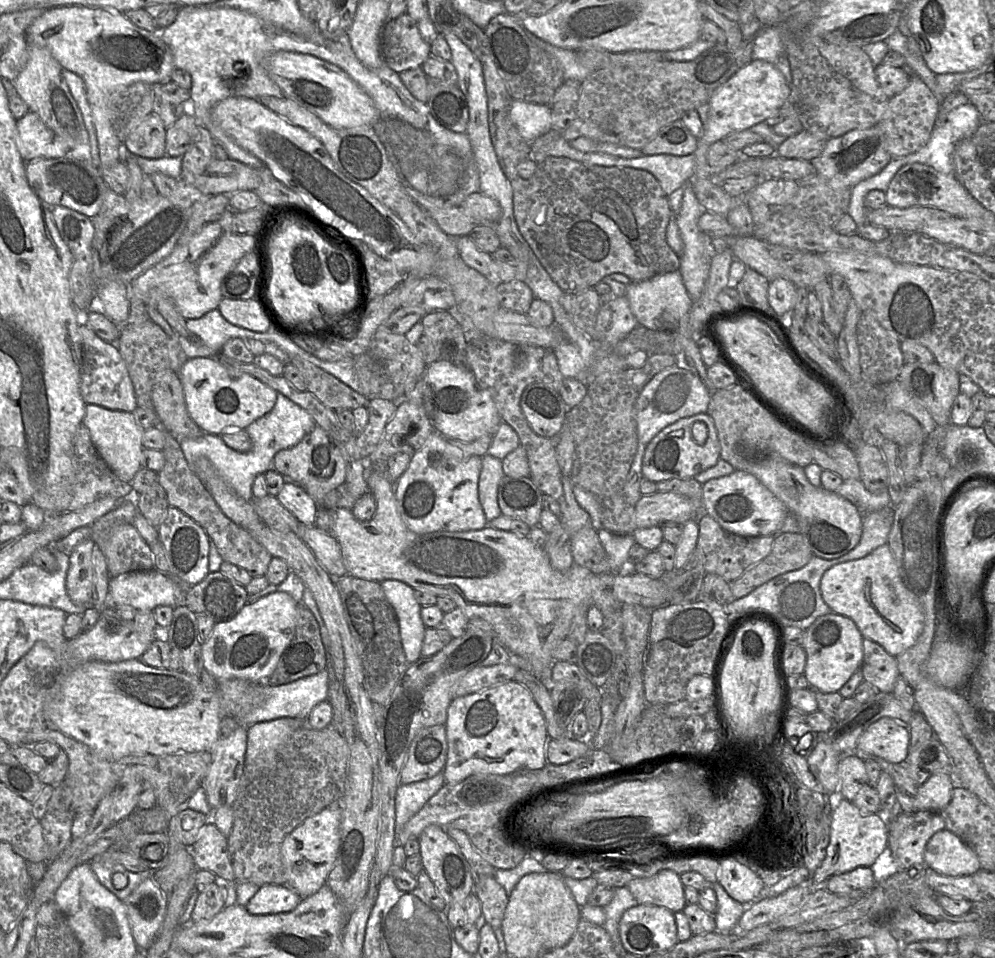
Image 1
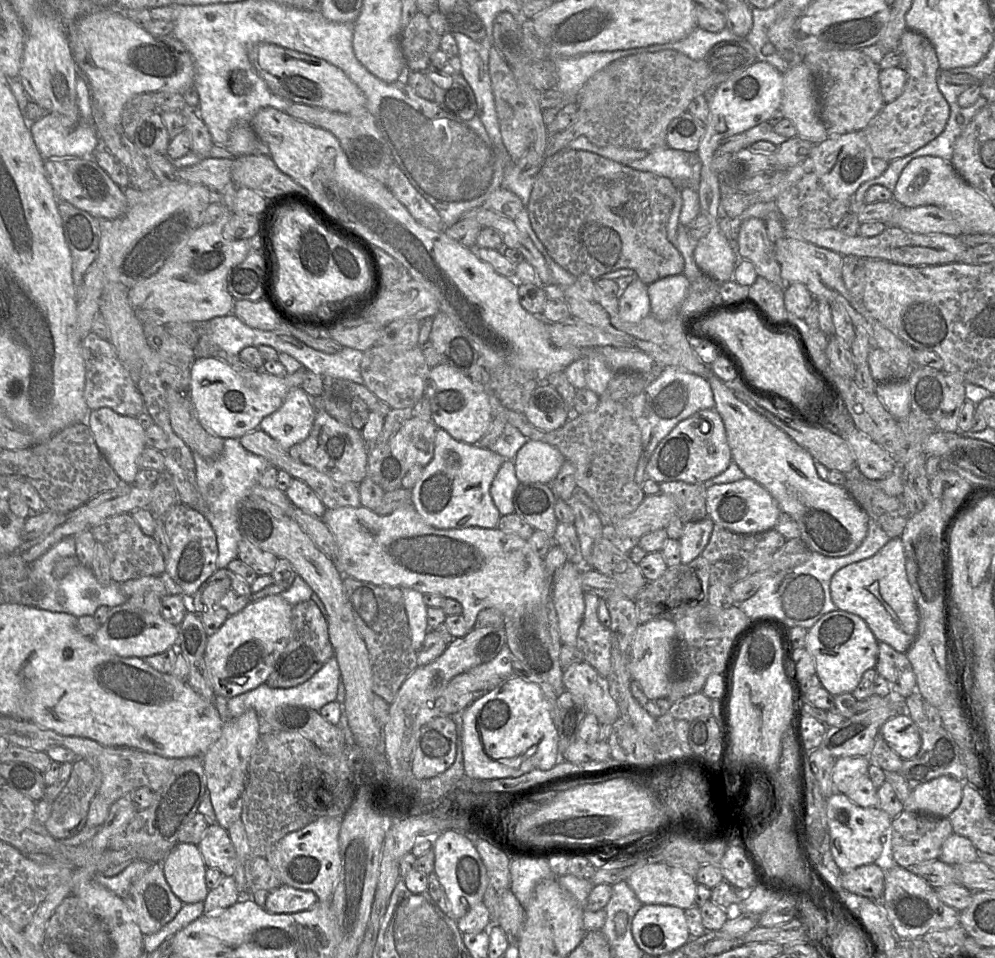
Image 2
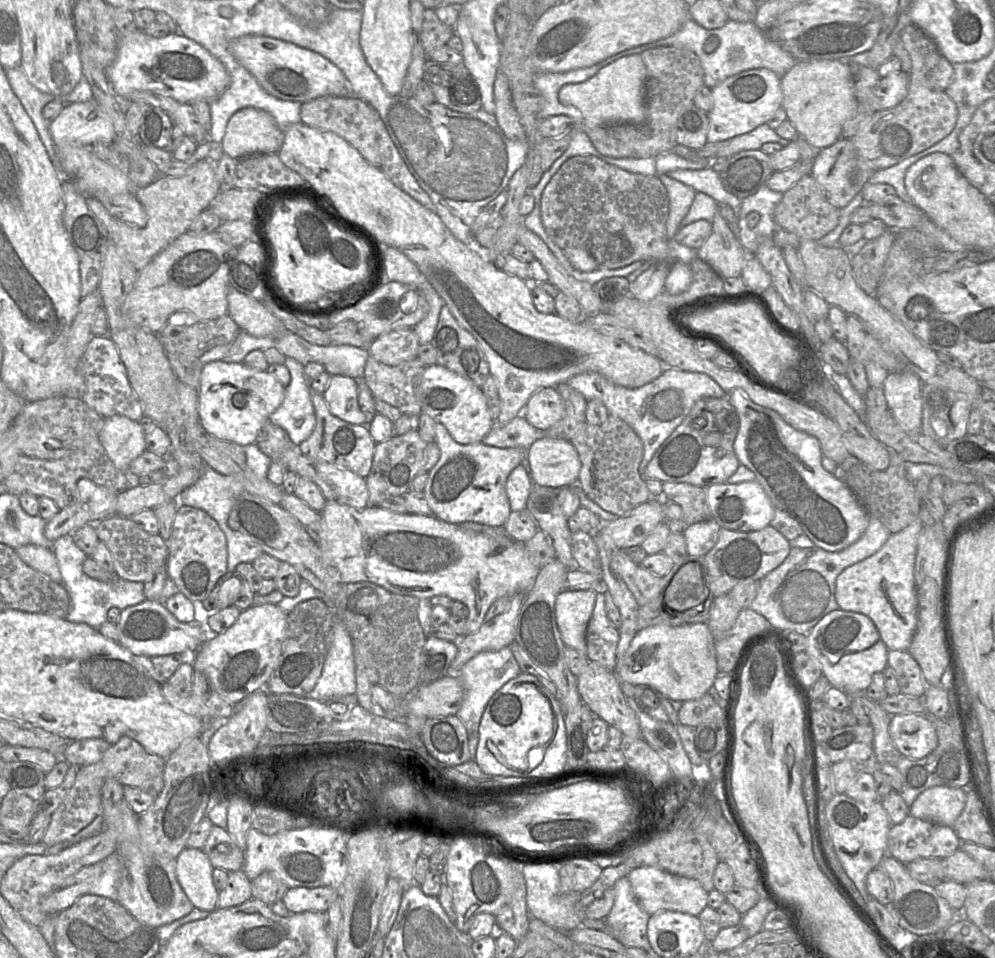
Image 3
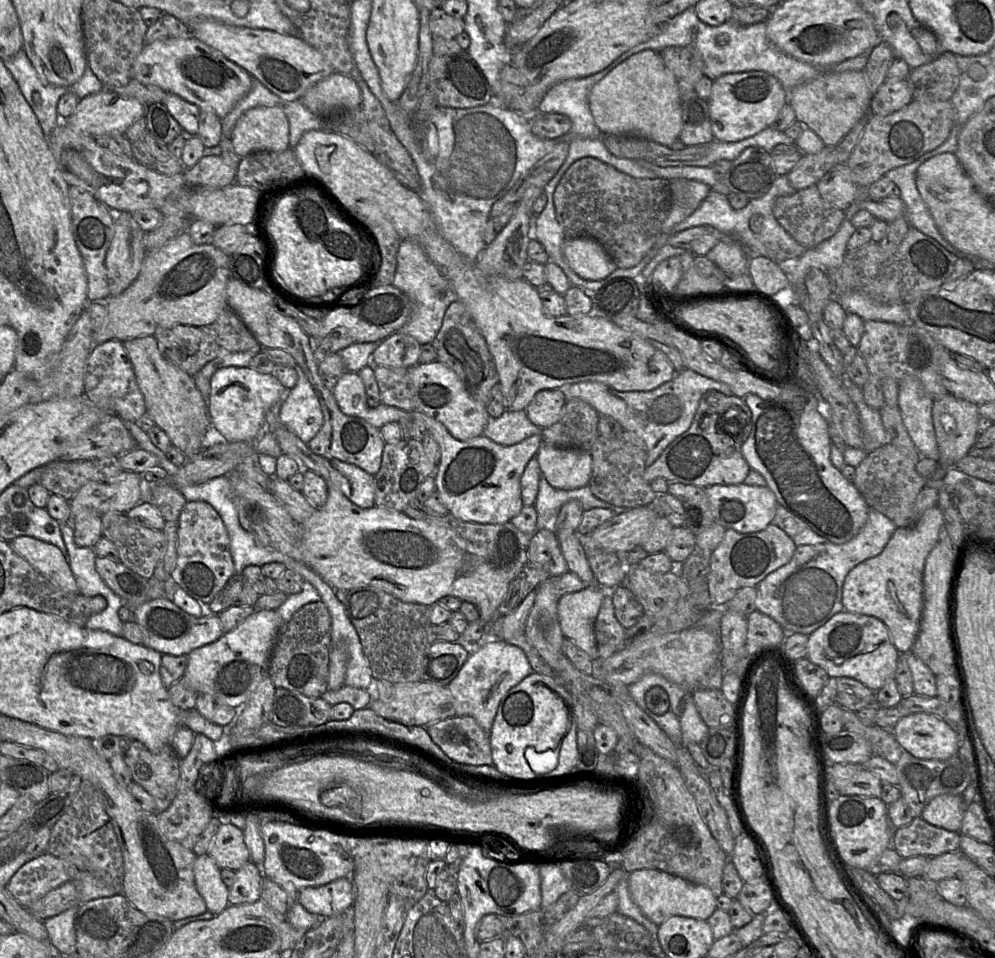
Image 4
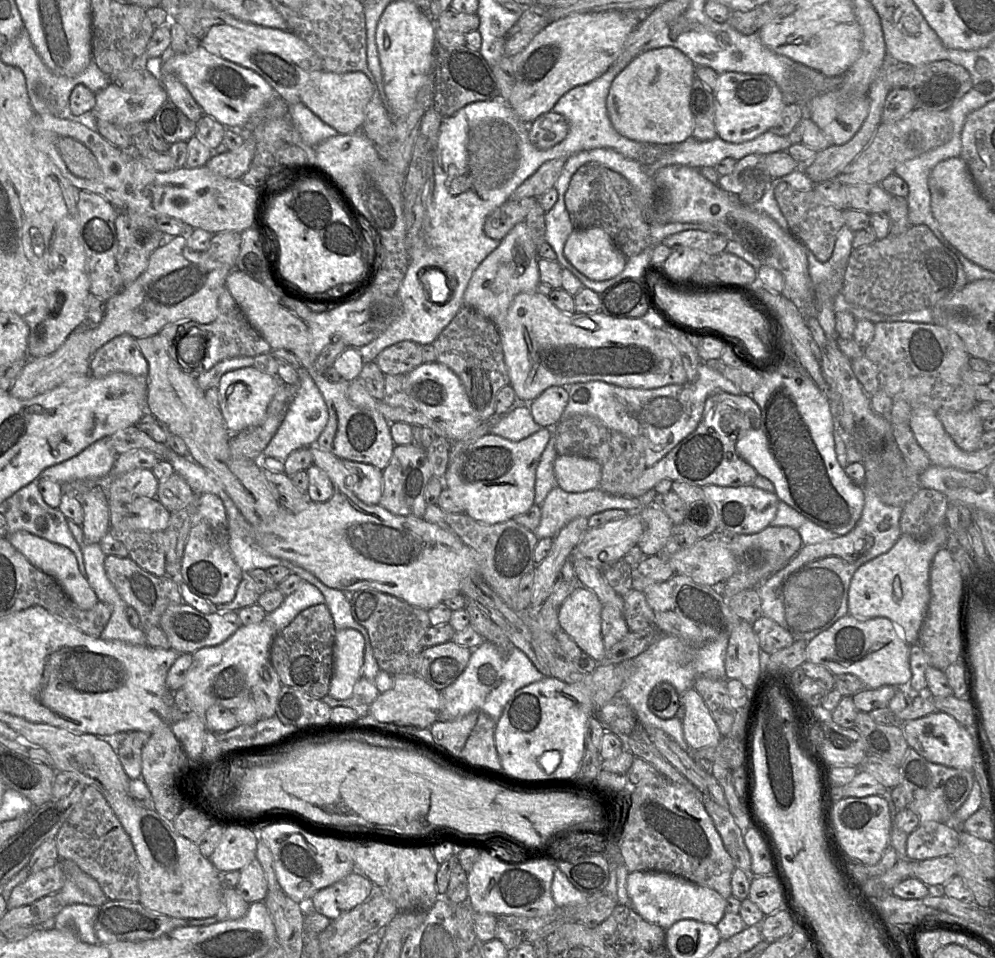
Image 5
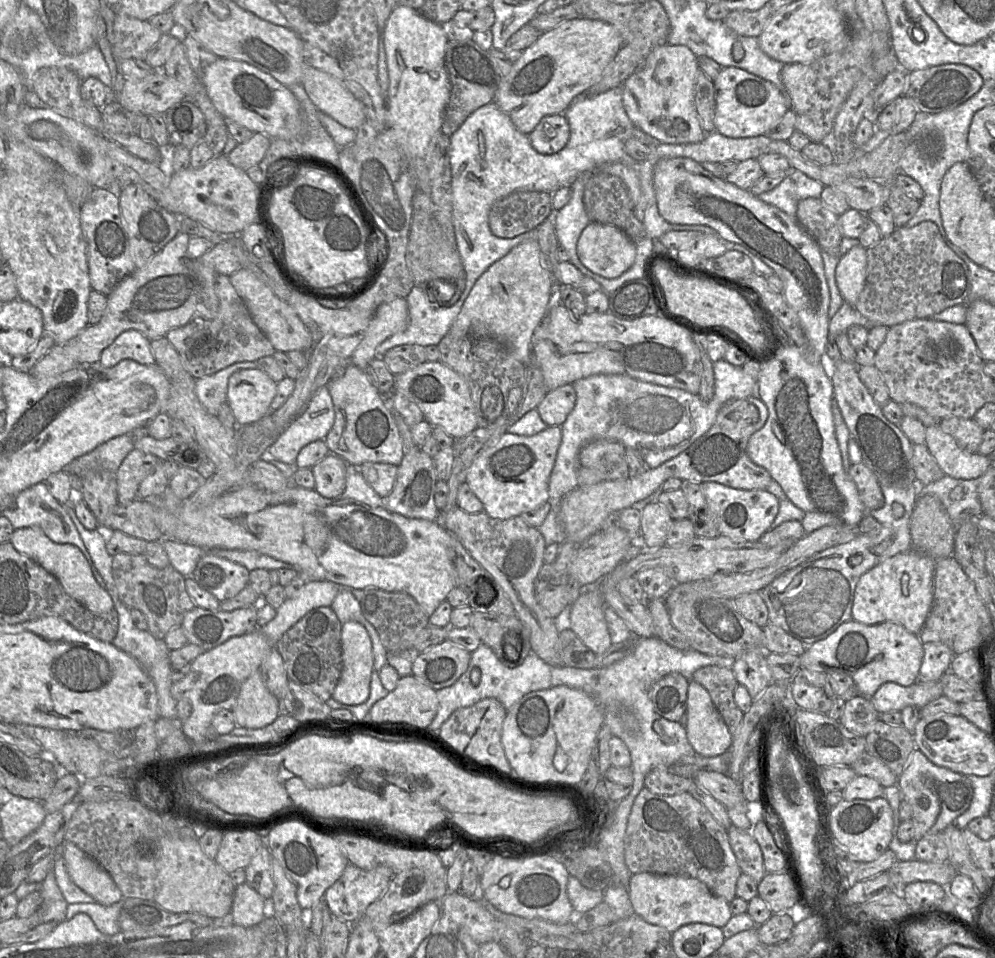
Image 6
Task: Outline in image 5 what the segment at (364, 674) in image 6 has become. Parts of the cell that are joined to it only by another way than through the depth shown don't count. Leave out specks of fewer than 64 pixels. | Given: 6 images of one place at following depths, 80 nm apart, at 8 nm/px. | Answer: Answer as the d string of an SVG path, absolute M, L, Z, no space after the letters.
M353 629L336 631L333 674L329 695L338 700L351 697L355 683L362 677L365 639Z

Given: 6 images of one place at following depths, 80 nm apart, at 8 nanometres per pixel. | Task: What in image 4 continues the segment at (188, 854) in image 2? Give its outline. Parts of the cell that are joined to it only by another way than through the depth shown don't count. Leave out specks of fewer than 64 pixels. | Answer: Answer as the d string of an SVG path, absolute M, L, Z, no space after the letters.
M197 855L193 865L194 879L199 894L205 901L207 911L217 915L230 904L229 888L224 884L220 868L208 855Z

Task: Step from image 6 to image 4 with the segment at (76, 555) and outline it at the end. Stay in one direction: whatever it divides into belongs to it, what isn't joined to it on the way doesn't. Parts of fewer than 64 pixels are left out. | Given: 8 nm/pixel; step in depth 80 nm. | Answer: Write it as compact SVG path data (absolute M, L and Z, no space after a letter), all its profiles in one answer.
M29 536L14 538L9 545L52 583L63 590L79 594L67 557L58 547Z

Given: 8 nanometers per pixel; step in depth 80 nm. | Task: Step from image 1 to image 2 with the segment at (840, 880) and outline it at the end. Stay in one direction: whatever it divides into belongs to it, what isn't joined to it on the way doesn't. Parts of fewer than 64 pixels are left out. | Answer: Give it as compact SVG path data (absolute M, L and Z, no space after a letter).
M876 863L842 871L842 886L857 895L881 901L885 892L886 871Z

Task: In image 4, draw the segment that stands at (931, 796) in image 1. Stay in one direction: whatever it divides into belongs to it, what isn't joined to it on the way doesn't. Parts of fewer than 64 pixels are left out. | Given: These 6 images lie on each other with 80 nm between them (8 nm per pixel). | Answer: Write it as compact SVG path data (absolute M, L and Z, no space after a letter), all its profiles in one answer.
M942 794L924 807L920 817L932 825L959 832L965 808L962 795Z

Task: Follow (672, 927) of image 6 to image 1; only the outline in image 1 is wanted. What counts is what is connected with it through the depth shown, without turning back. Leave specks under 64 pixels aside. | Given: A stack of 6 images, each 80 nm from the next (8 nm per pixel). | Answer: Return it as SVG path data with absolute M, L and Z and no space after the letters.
M662 870L651 877L636 878L626 886L638 904L665 907L672 912L681 912L687 902L680 874Z

